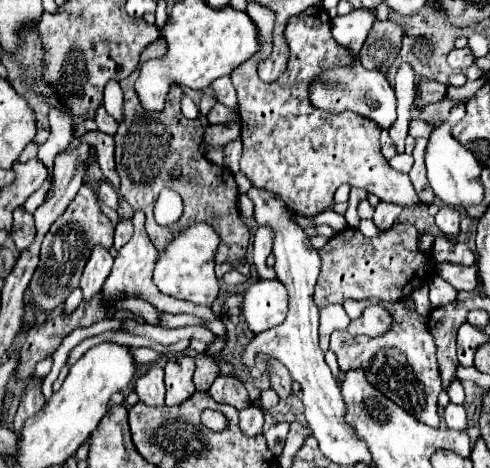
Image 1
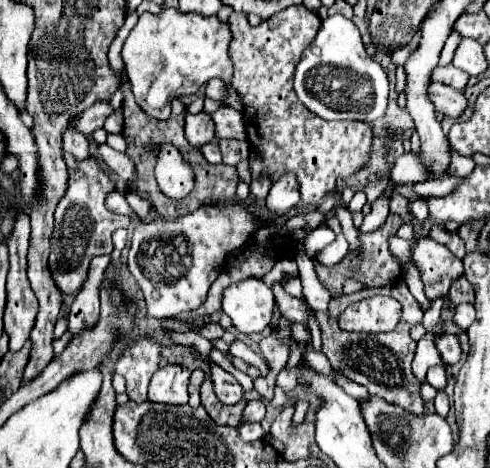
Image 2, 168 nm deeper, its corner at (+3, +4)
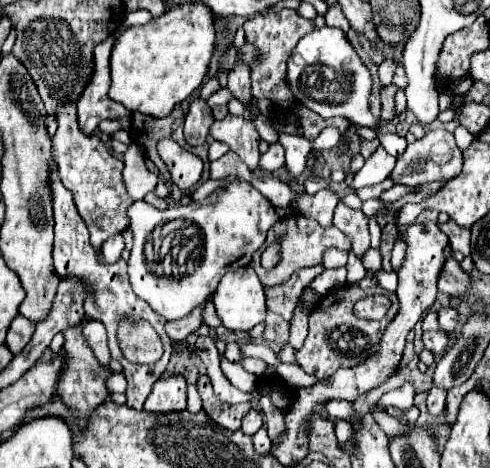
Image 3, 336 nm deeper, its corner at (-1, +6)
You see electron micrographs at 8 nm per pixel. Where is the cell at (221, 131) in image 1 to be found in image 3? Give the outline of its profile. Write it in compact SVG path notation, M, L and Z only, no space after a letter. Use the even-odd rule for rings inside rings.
M196 98L196 100L190 104L190 110L188 110L188 114L186 114L186 124L184 124L186 142L188 142L190 146L200 146L200 144L204 144L212 122L214 122L214 116L212 116L210 106L208 106L202 98Z

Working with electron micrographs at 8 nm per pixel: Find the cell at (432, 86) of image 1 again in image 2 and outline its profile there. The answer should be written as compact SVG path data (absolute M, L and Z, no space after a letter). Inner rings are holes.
M432 82L430 84L430 100L436 106L438 112L442 112L444 116L450 118L460 118L468 106L468 100L464 96L464 92L458 92L446 84L440 82Z

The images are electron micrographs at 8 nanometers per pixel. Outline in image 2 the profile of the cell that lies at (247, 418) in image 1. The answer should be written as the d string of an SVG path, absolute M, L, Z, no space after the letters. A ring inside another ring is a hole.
M256 422L256 424L240 424L238 426L238 430L240 430L240 436L242 436L242 440L246 440L246 442L252 442L252 440L264 440L264 436L266 436L266 432L262 430L262 426Z

